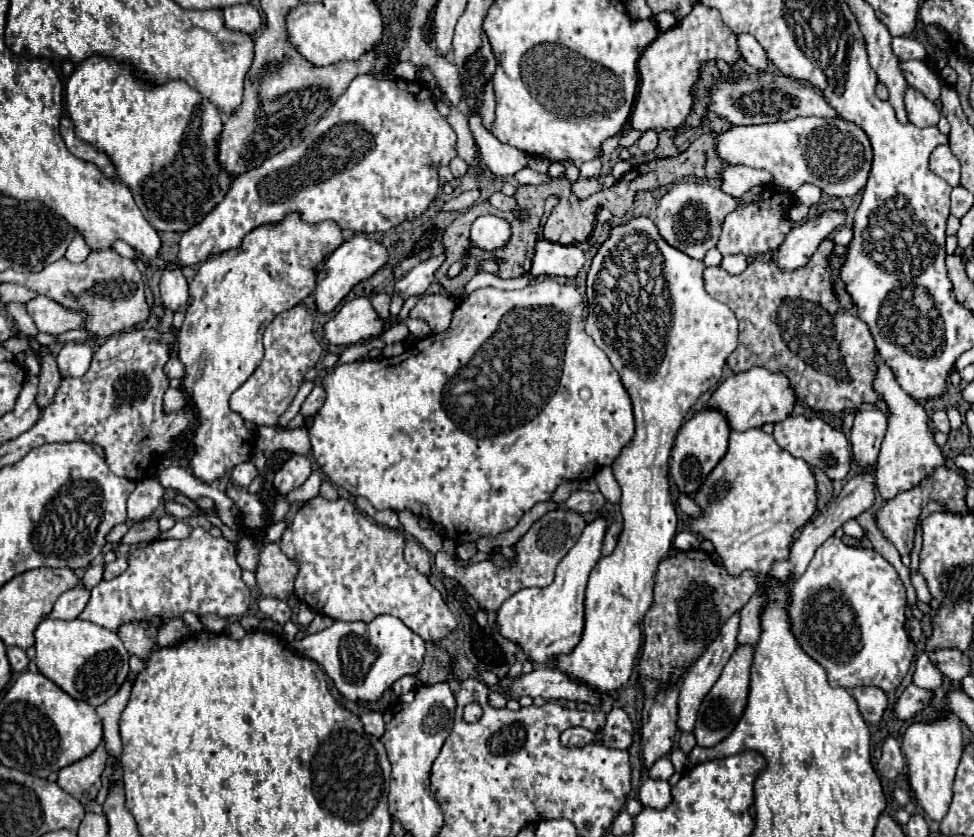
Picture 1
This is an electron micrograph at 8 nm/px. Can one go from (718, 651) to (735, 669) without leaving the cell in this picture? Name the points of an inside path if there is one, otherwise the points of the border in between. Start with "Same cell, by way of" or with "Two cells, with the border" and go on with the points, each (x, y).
Two cells, with the border (693, 732), (700, 703), (722, 674), (722, 669), (737, 649), (737, 644)

